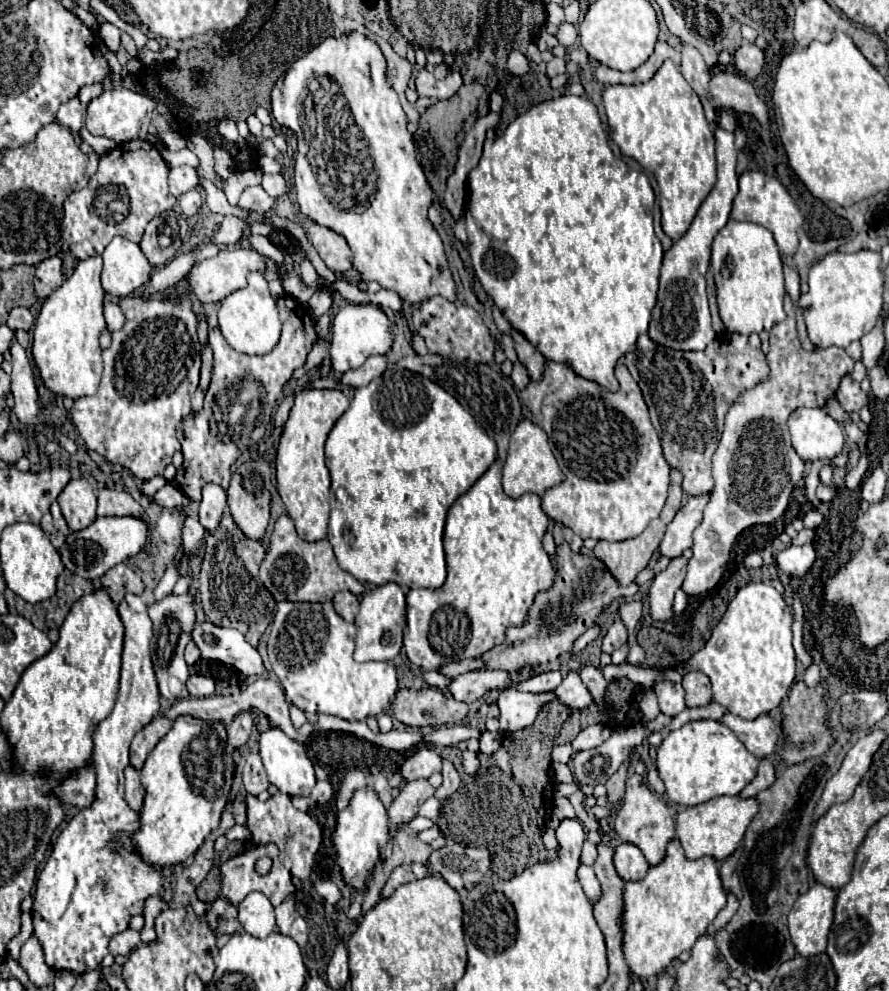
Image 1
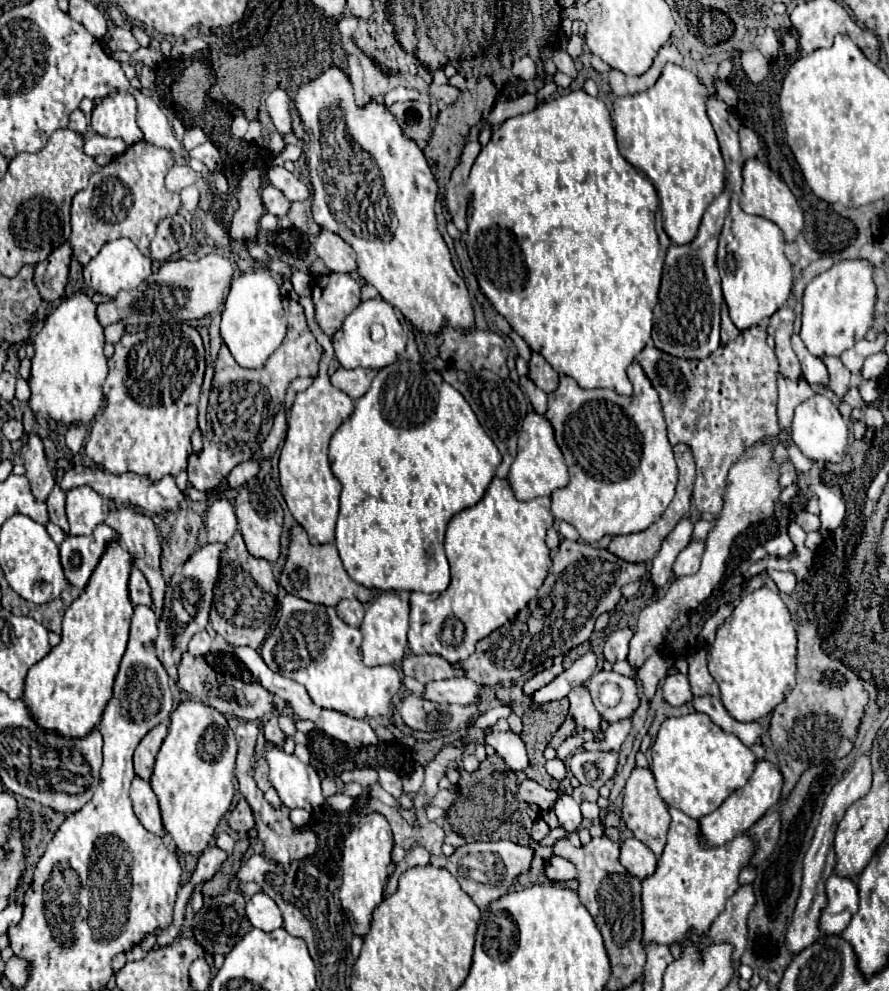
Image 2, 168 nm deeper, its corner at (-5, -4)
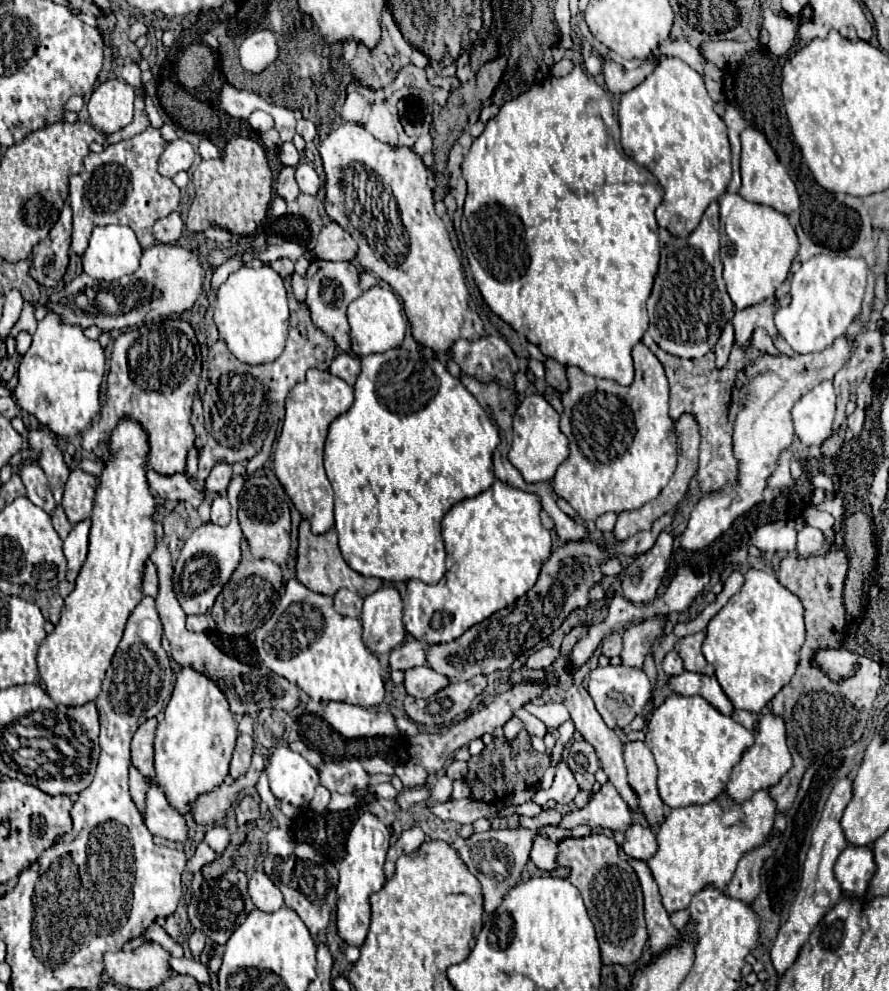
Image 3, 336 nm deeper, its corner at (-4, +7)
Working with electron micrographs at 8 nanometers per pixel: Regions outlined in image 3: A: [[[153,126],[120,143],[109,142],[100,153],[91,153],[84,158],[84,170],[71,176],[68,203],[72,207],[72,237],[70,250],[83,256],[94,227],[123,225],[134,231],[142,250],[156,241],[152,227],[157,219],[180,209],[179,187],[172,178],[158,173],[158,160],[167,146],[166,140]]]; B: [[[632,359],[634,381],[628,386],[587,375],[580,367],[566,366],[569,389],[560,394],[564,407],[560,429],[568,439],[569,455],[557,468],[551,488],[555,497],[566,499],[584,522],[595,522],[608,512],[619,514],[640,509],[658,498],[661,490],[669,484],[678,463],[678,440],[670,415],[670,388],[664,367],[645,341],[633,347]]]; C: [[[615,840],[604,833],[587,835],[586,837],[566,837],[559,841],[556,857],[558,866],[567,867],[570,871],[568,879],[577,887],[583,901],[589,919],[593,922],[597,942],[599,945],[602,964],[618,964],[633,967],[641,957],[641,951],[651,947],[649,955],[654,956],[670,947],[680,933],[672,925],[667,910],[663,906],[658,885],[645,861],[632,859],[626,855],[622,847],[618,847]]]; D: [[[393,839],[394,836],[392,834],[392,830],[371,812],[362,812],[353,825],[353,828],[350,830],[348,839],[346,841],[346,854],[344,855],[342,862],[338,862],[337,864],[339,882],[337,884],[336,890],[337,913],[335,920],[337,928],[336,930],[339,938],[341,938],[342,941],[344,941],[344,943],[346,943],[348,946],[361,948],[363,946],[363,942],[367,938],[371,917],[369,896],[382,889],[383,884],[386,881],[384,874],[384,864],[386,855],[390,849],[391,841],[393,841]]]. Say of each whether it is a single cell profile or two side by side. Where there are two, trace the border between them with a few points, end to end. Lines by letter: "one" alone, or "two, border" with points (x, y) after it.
A: one
B: one
C: two, border (618, 847), (617, 854), (632, 868), (640, 884), (648, 946)
D: one

